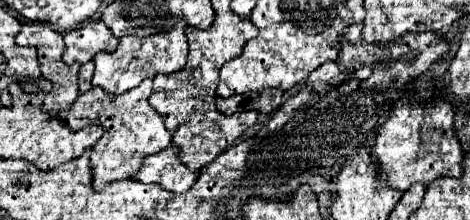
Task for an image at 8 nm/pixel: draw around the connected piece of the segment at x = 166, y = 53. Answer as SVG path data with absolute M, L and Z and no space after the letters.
M178 22L174 24L168 32L160 32L154 36L138 38L138 36L124 36L114 52L98 52L94 56L94 76L92 84L104 88L106 92L114 94L124 94L130 88L136 88L140 80L144 78L154 78L156 74L172 74L184 68L186 64L186 54L188 54L188 42L184 34L186 24Z

